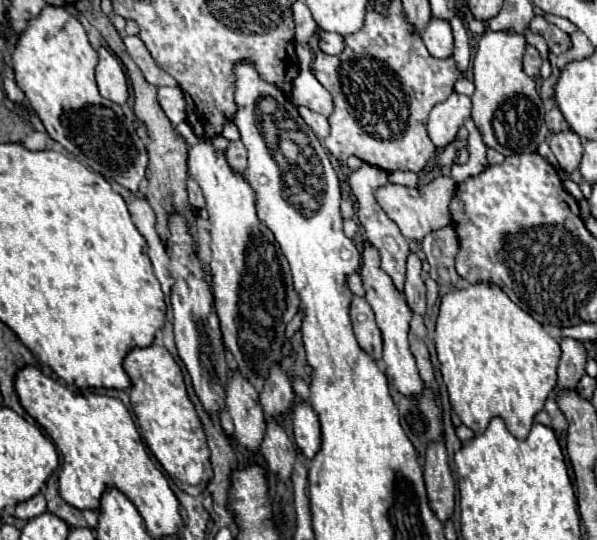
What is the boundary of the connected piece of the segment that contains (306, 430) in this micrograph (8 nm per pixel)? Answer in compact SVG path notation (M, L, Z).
M297 402L291 410L291 418L293 418L293 436L299 450L309 460L313 460L317 450L321 448L321 426L317 414L309 404Z

